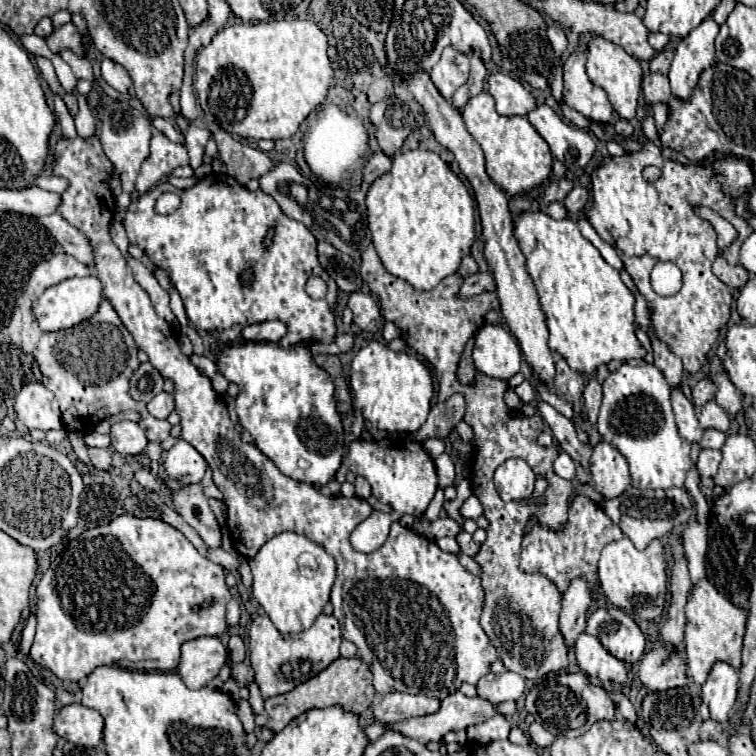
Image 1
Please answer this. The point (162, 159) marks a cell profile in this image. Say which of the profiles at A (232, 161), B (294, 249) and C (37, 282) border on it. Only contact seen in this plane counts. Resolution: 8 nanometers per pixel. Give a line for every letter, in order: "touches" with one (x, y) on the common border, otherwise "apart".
A: apart
B: touches (149, 189)
C: apart

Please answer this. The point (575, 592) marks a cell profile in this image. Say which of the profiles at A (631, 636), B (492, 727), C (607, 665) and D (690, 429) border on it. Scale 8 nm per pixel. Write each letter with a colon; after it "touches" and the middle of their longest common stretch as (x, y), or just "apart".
A: touches (587, 617)
B: apart
C: touches (574, 641)
D: apart

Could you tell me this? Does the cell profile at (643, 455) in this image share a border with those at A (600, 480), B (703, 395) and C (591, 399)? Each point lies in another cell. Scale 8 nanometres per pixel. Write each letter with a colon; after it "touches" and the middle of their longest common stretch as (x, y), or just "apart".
A: touches (623, 456)
B: apart
C: touches (600, 404)

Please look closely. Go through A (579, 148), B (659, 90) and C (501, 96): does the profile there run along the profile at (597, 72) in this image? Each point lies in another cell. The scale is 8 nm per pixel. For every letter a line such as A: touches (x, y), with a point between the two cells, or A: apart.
A: apart
B: touches (641, 86)
C: apart

